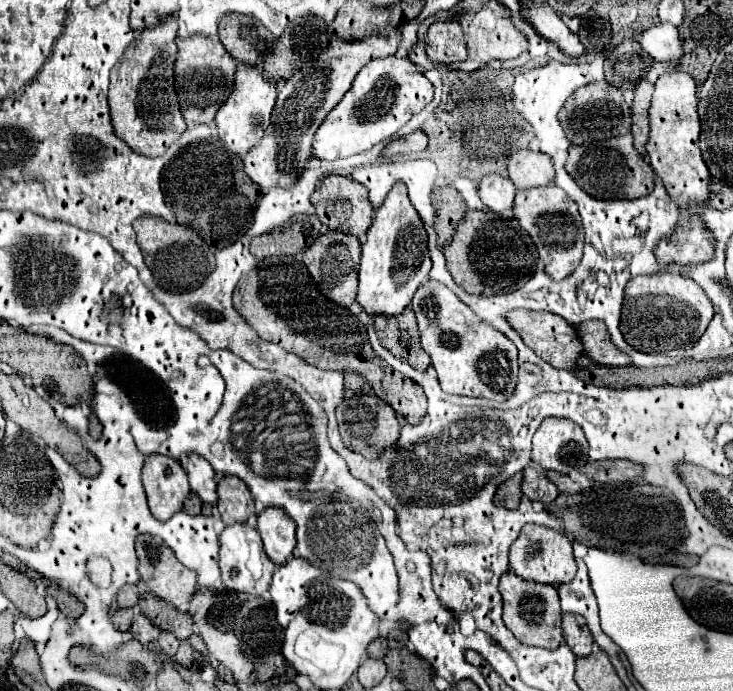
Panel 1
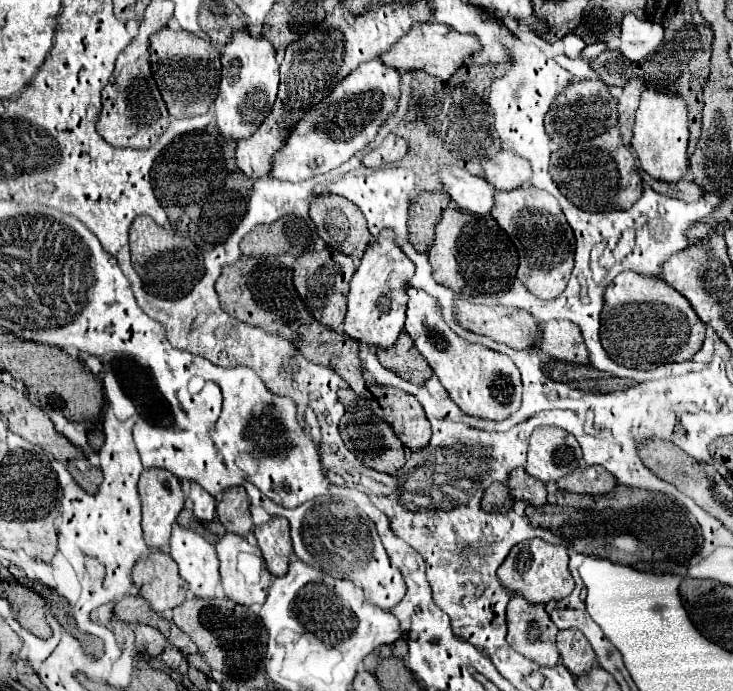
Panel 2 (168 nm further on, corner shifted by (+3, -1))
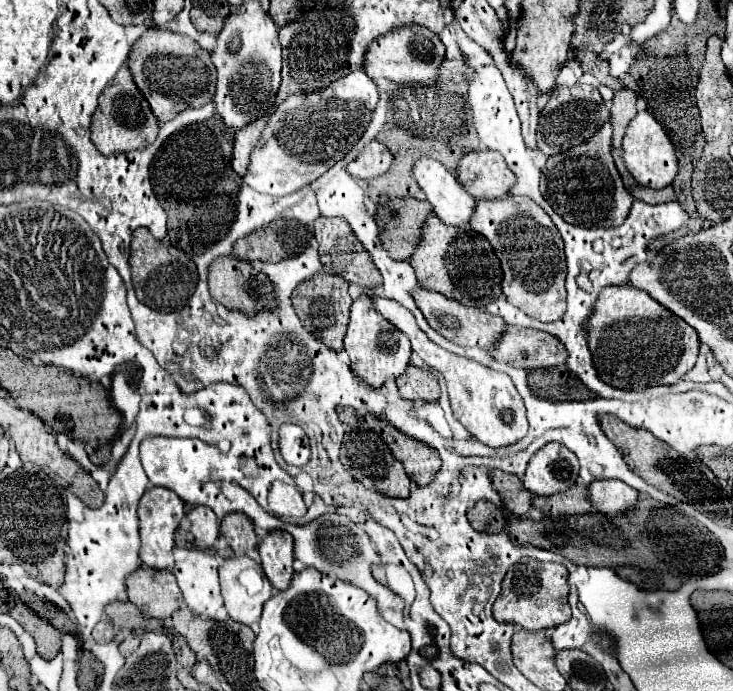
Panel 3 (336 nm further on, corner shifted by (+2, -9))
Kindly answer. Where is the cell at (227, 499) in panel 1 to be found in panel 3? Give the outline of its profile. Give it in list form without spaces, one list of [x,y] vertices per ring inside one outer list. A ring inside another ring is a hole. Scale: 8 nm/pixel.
[[[229,513],[221,519],[221,535],[235,555],[247,555],[257,547],[253,523],[243,513]]]

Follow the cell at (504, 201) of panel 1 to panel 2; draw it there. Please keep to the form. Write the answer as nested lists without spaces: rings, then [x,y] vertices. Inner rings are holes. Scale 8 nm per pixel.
[[[460,167],[440,169],[440,179],[448,189],[448,195],[462,211],[472,215],[486,215],[494,207],[496,189],[478,175],[468,173]]]

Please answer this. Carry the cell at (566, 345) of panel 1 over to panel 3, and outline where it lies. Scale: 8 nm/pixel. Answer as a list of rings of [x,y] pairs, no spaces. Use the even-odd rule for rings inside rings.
[[[417,287],[411,291],[417,307],[421,309],[423,317],[427,319],[427,323],[439,333],[443,335],[447,341],[459,345],[459,347],[479,347],[479,349],[489,349],[503,333],[503,319],[489,315],[477,307],[467,307],[461,305],[455,299],[447,299],[445,295],[437,293],[437,291],[429,291],[423,287]]]

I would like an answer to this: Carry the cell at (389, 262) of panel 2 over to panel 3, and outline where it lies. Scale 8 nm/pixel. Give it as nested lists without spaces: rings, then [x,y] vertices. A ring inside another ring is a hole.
[[[361,295],[351,305],[351,323],[345,335],[345,351],[349,353],[351,371],[355,373],[355,377],[371,385],[373,389],[385,385],[385,381],[389,379],[401,377],[407,371],[411,357],[409,339],[373,309],[373,301],[367,295]]]

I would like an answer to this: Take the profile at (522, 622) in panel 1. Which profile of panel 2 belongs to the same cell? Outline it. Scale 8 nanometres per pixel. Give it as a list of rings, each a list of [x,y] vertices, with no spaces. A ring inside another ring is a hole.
[[[514,593],[506,607],[506,623],[508,623],[508,643],[518,653],[522,653],[524,657],[528,657],[540,665],[556,665],[558,663],[558,659],[560,659],[558,649],[556,649],[558,627],[546,613],[544,605],[530,605],[524,597],[518,597],[518,593]]]

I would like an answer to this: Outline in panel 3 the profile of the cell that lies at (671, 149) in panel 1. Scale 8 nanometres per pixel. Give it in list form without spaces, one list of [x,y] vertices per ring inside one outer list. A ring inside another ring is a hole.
[[[639,111],[635,119],[629,123],[625,137],[623,137],[623,161],[627,171],[633,175],[633,179],[649,189],[663,189],[669,187],[671,181],[677,175],[677,157],[675,147],[669,141],[663,127],[649,115],[647,111]]]

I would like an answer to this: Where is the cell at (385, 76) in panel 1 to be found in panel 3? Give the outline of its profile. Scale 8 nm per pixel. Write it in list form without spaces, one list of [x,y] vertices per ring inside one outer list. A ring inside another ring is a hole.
[[[357,69],[355,73],[333,81],[327,89],[303,95],[289,95],[269,117],[269,123],[263,129],[263,137],[259,137],[259,145],[255,145],[251,153],[251,163],[247,167],[247,173],[243,175],[243,183],[265,195],[289,195],[299,191],[303,185],[309,185],[339,159],[343,159],[345,153],[351,151],[351,147],[359,141],[371,121],[377,99],[377,85],[365,75],[363,69]]]

